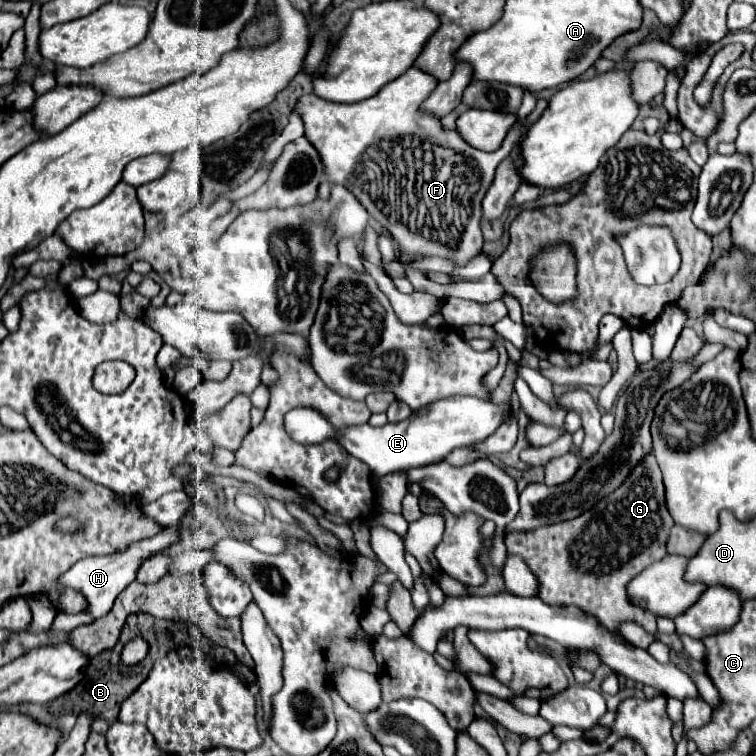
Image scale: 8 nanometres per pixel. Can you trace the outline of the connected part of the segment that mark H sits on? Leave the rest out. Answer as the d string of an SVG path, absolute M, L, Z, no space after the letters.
M164 527L158 535L154 535L150 539L144 539L144 541L138 541L138 543L130 545L126 551L122 551L122 553L112 553L112 555L104 555L104 557L88 557L88 559L78 561L64 575L60 575L56 583L62 589L80 591L84 595L84 599L88 601L86 613L90 613L94 619L100 619L100 617L104 617L104 613L108 613L108 609L112 609L114 599L118 597L118 593L122 589L126 589L126 585L136 579L136 569L138 569L140 561L144 557L150 557L150 555L170 547L176 539L178 539L178 527Z

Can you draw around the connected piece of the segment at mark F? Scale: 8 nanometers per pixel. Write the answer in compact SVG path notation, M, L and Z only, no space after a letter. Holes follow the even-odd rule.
M410 67L400 79L390 81L388 85L384 85L384 89L380 89L380 93L376 93L376 97L370 97L366 101L358 101L350 105L330 103L310 93L300 97L300 101L296 101L292 111L298 113L300 119L304 121L306 137L320 153L328 181L348 187L356 195L356 199L362 201L364 209L368 209L370 217L392 233L400 251L404 251L414 259L420 259L420 257L430 257L434 245L434 251L440 249L442 257L452 259L456 267L464 267L474 255L482 251L480 203L490 183L494 181L494 171L498 163L504 161L520 141L522 119L516 119L516 123L508 131L506 141L498 151L494 153L478 151L466 145L464 139L458 135L458 131L444 131L436 117L420 111L420 103L424 101L424 97L428 97L434 91L436 83L438 81L432 75L422 73L416 67ZM428 237L454 237L456 241L452 241L454 245L448 245L448 241L442 243Z

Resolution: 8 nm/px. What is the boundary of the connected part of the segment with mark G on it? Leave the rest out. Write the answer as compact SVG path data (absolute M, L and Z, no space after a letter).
M654 455L644 457L630 473L630 477L622 483L620 489L598 501L592 509L582 513L580 517L574 517L572 521L562 521L556 525L546 525L528 533L508 533L506 535L506 547L510 555L518 555L524 559L524 563L530 567L530 571L536 575L540 587L538 597L548 605L574 605L580 607L584 613L590 613L598 619L598 623L620 635L618 627L626 621L638 623L648 633L656 633L656 617L652 613L644 613L642 609L634 607L626 597L626 583L636 577L640 571L650 567L652 563L664 559L666 551L664 545L668 541L668 533L672 529L674 521L666 511L664 503L664 485L662 485L662 473L654 459Z

